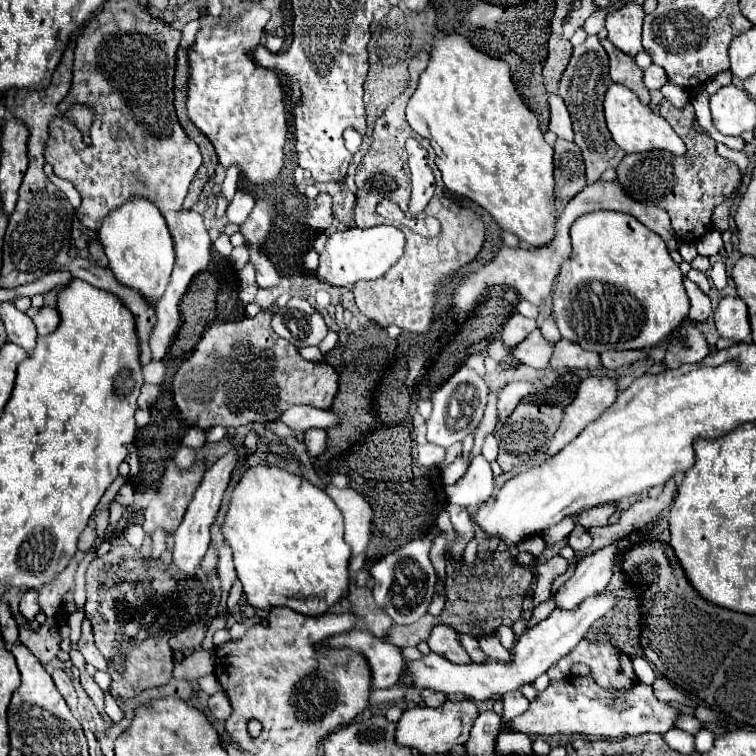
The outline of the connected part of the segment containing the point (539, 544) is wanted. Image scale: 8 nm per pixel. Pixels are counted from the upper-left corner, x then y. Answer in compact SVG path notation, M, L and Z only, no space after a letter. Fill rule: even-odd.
M537 536L537 538L533 538L533 540L527 540L527 544L523 544L521 548L519 548L521 552L527 552L527 554L531 554L531 556L539 556L539 554L543 554L543 550L545 550L545 542Z

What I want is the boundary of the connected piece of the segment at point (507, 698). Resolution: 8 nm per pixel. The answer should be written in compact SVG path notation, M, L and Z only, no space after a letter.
M509 692L503 696L503 704L505 704L505 712L503 718L515 718L519 714L523 714L529 706L529 700L521 694L521 692Z

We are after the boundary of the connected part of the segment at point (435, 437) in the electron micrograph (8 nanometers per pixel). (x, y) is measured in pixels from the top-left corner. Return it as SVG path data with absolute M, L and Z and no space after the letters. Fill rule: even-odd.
M463 364L455 374L447 378L447 382L431 392L429 400L433 402L433 412L427 420L427 440L447 448L455 442L461 442L471 430L477 428L487 404L487 384L475 370Z

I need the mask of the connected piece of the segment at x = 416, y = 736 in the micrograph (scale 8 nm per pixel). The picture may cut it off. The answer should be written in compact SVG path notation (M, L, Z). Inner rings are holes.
M447 700L441 708L415 706L405 710L403 716L397 720L395 744L417 750L419 754L447 754L455 746L465 746L475 718L477 718L477 706L473 700L461 700L461 702Z

